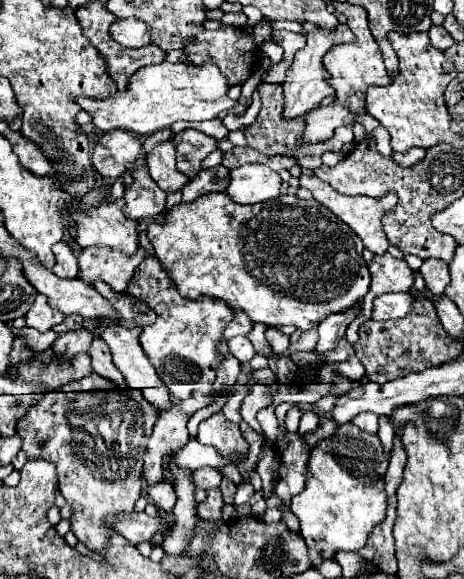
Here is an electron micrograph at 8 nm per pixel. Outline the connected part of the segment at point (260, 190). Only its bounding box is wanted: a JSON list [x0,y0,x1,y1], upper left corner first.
[227,164,281,204]

